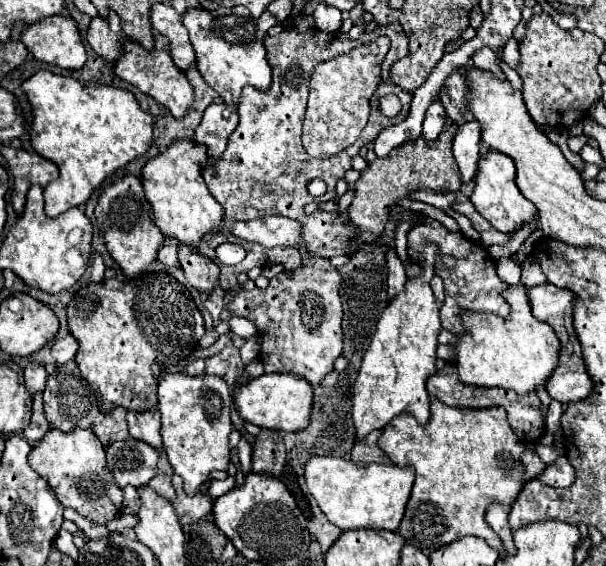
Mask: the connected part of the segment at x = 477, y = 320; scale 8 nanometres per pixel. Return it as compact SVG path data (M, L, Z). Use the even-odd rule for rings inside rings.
M509 286L503 298L511 306L509 318L467 310L461 314L465 332L453 334L449 330L441 330L437 340L453 346L459 380L463 384L485 388L499 386L511 388L517 394L527 394L535 390L535 386L545 386L547 378L555 370L559 358L559 340L547 324L533 318L527 302L527 290L523 286Z

